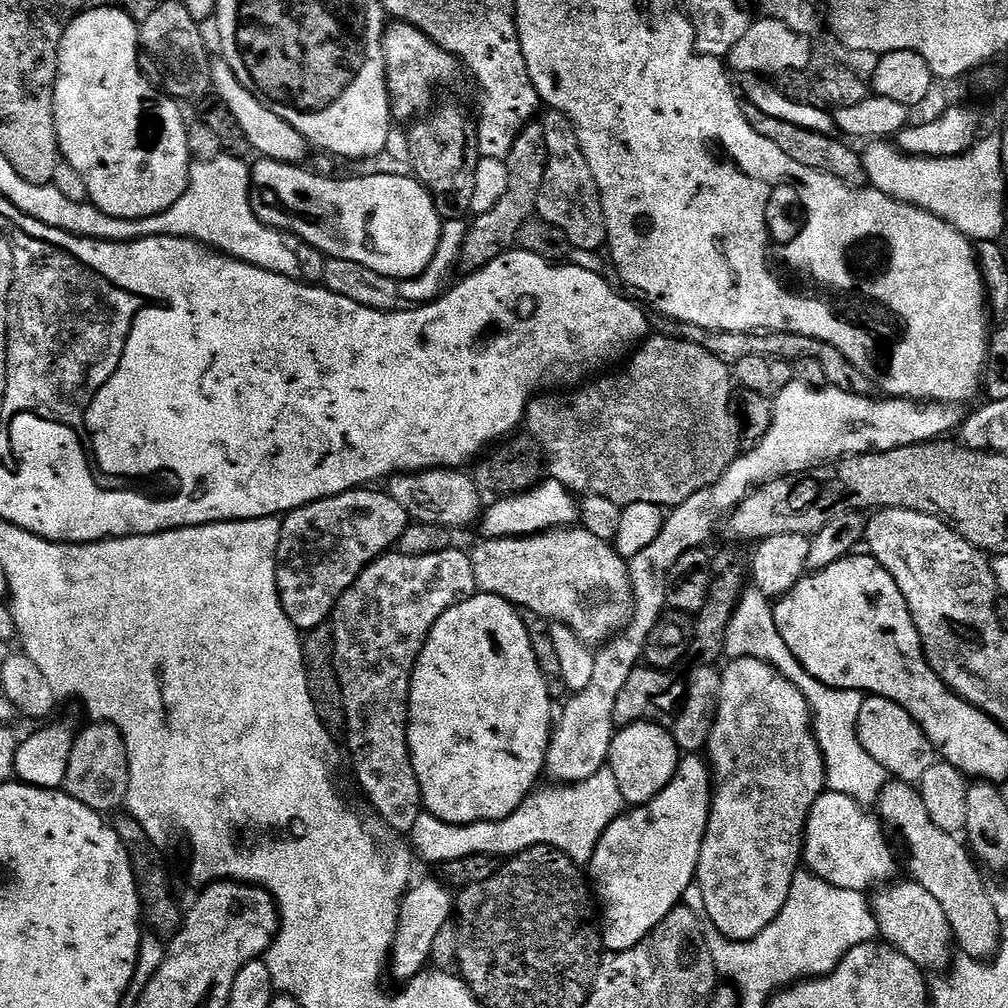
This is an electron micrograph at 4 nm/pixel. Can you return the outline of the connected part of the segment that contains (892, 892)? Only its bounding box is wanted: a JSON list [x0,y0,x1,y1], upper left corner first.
[874,878,954,969]

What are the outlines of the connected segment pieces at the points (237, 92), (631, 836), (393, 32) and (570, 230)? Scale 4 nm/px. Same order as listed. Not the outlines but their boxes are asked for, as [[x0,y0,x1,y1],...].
[[212,58,310,165],[590,754,714,952],[384,22,462,122],[536,111,608,252]]

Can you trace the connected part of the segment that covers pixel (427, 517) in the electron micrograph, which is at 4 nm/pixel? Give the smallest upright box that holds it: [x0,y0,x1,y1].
[386,468,482,530]

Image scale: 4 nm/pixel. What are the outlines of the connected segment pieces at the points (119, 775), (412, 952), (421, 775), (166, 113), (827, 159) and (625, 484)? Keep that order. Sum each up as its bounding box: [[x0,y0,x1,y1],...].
[[63,723,128,814],[390,880,454,982],[408,595,554,824],[56,6,194,220],[742,102,868,188],[526,334,742,510]]

